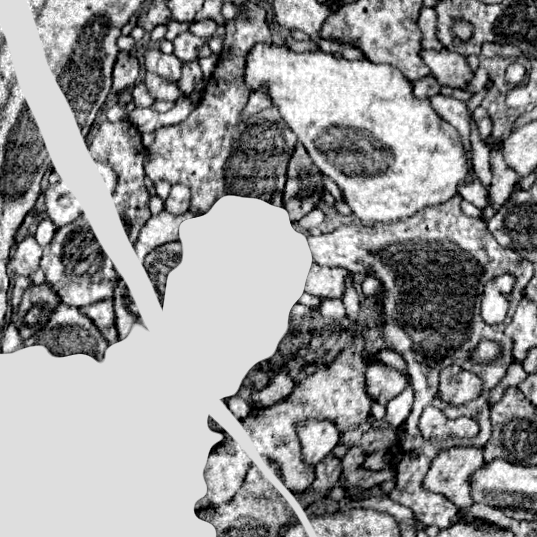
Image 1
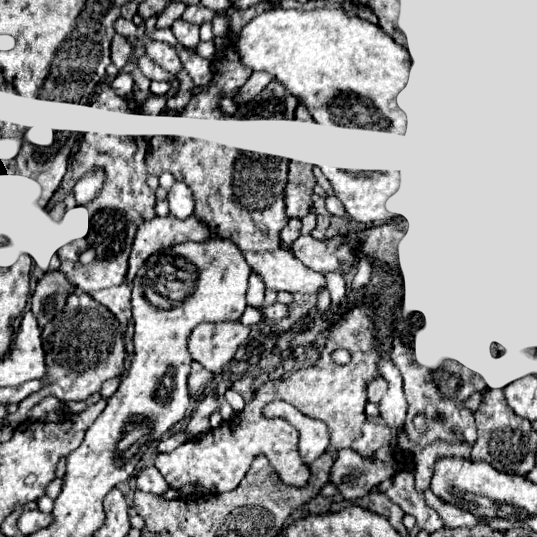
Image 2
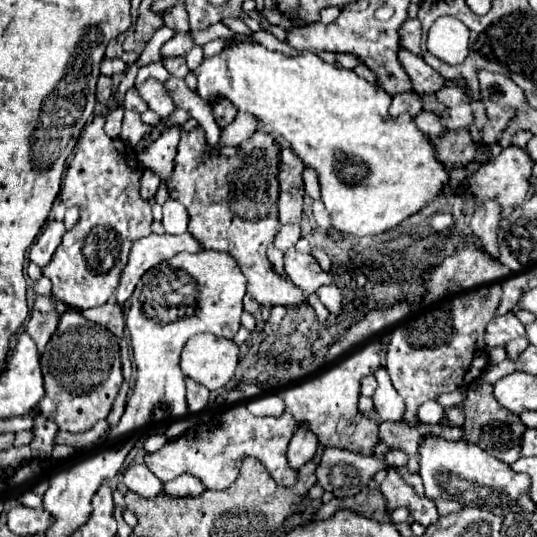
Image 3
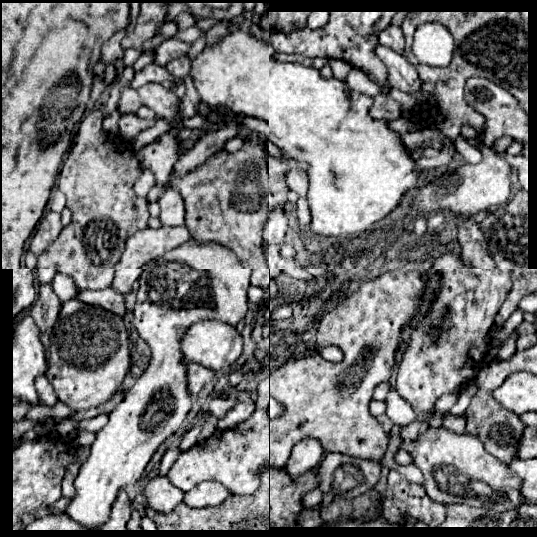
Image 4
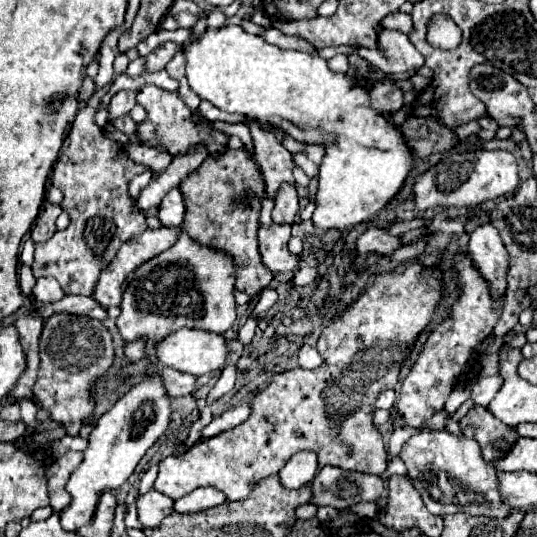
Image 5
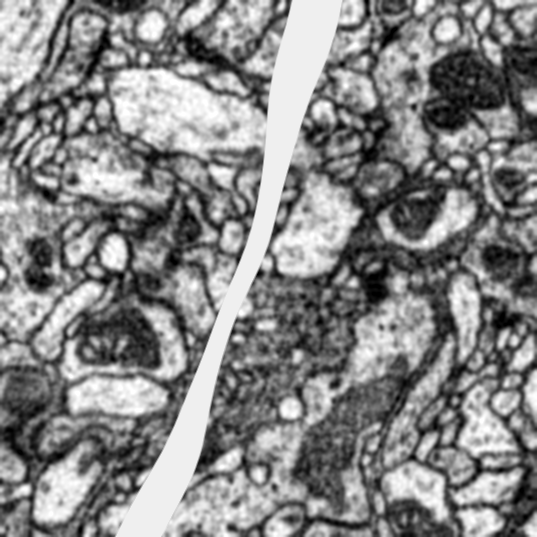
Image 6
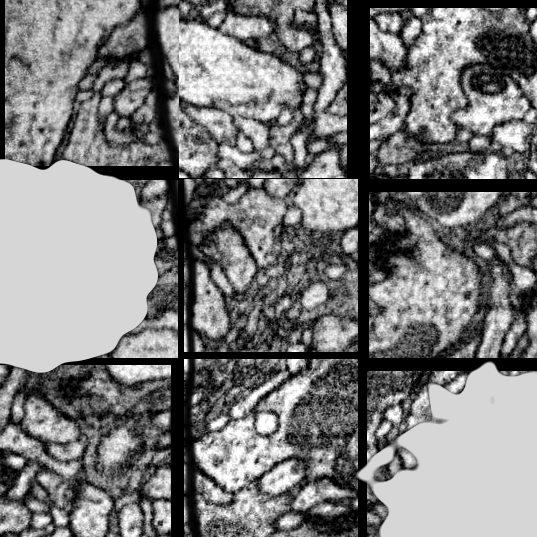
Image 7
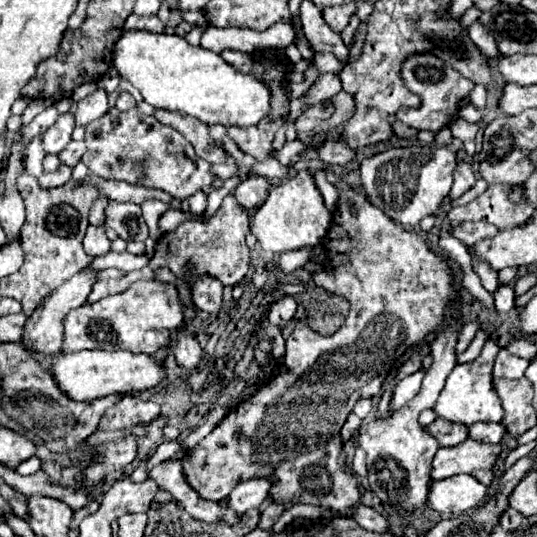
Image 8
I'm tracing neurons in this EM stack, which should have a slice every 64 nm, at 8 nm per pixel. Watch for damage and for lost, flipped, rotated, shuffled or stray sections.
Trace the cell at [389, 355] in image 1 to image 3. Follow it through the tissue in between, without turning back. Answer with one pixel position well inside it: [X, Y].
[387, 401]

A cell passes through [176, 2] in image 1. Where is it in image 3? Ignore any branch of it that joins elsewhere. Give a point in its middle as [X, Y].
[176, 17]

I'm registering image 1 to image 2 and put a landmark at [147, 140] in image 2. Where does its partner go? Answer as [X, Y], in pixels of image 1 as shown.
[147, 148]

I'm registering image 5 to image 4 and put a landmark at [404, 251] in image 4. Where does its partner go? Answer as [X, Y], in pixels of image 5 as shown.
[414, 239]

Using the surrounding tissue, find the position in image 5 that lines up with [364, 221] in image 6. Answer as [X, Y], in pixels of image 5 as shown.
[397, 179]

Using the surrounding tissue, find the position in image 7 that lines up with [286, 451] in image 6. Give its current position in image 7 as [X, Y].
[293, 402]

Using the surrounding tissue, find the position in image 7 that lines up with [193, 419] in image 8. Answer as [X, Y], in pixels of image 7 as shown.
[219, 405]

